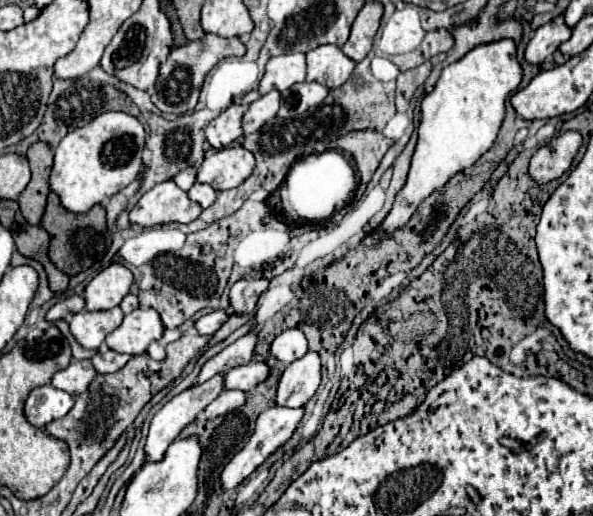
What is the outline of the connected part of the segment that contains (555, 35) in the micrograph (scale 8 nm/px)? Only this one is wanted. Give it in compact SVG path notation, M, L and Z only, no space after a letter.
M562 17L552 19L550 23L542 25L536 29L534 37L528 41L526 51L524 51L524 59L530 65L540 65L546 57L550 57L560 43L570 39L570 29L566 27L566 23L562 21Z

